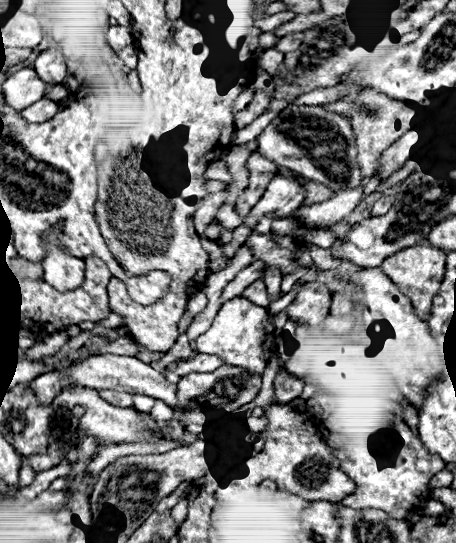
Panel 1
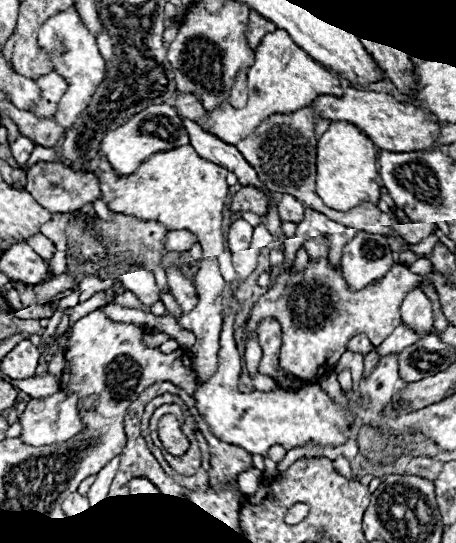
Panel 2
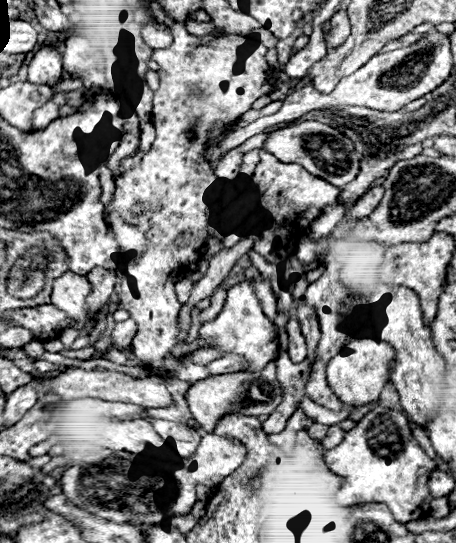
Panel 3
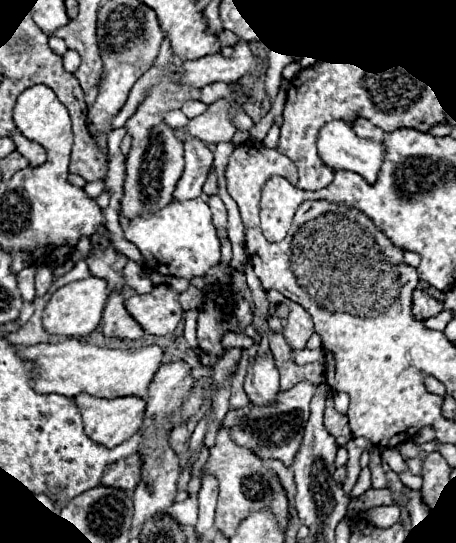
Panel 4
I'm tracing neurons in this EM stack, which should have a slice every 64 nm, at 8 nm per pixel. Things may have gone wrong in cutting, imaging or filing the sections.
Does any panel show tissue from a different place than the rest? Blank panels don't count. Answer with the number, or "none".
none

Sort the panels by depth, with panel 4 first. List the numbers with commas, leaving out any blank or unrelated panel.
4, 1, 3, 2

